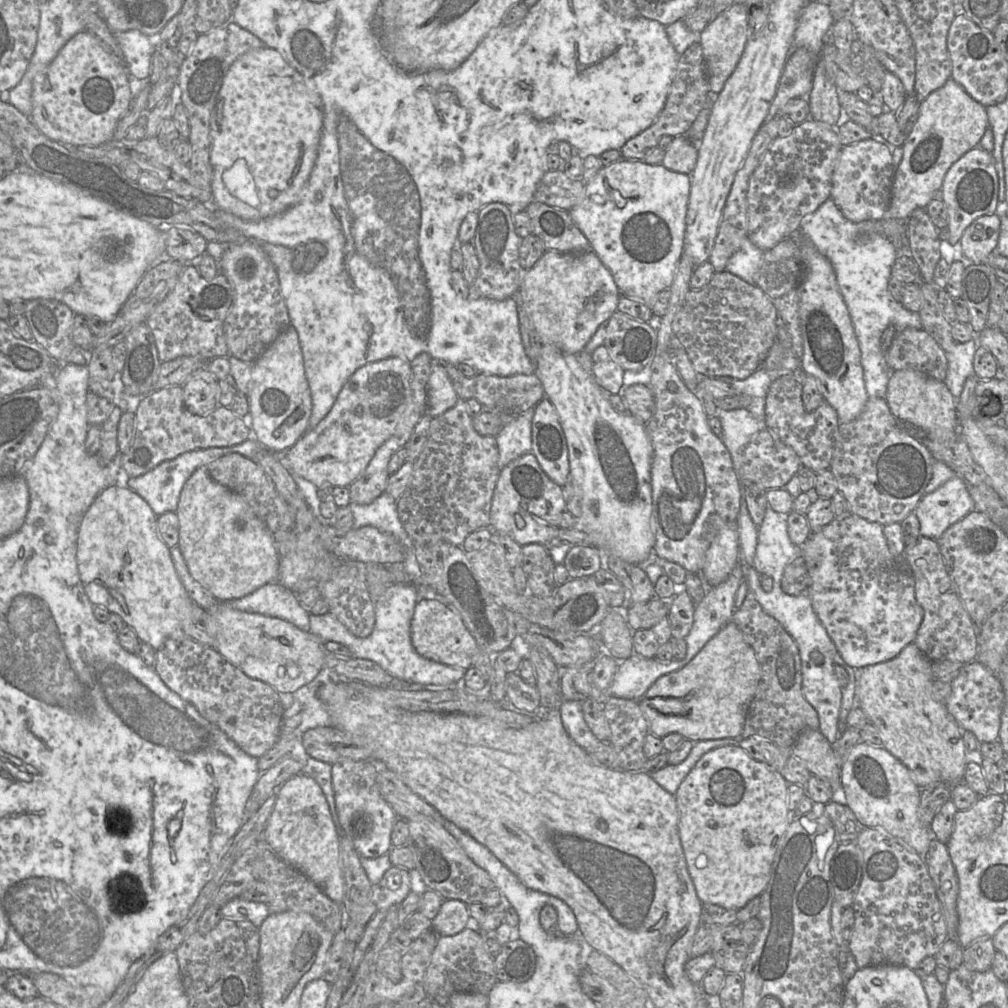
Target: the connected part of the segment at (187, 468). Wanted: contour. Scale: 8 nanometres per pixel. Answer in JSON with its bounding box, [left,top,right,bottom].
[125,436,267,516]

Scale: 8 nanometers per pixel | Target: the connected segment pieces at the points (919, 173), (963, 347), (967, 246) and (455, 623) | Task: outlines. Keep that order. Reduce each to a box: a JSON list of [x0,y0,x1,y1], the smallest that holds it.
[[887,78,988,221],[943,339,978,399],[958,213,1000,263],[411,598,480,669]]

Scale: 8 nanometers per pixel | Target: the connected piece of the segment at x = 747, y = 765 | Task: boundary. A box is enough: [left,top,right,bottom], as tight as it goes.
[675,745,792,910]

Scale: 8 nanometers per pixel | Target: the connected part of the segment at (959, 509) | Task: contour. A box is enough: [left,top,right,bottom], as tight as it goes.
[913,475,975,540]

